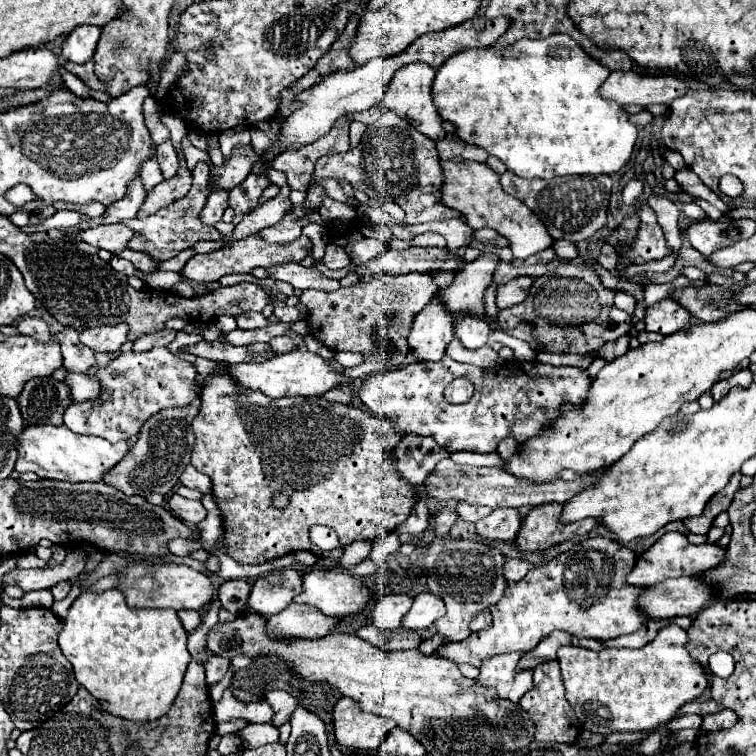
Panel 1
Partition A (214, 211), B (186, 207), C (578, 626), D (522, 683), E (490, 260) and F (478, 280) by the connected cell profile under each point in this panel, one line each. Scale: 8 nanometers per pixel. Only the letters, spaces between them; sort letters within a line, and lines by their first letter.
A
B
C
D
E F

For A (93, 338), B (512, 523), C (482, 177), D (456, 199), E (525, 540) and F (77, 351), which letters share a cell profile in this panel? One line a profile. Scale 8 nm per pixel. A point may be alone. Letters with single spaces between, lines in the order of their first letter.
A
B
C D
E
F

